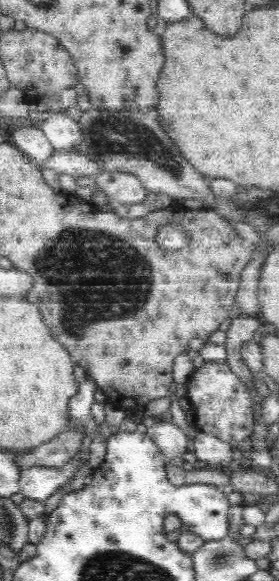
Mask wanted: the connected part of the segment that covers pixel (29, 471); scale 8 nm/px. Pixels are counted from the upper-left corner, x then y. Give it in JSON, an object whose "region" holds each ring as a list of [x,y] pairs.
{"region":[[[77,454],[77,456],[72,461],[68,462],[68,464],[58,466],[58,468],[55,466],[54,468],[50,468],[49,466],[32,466],[24,468],[22,472],[20,472],[20,480],[18,480],[19,492],[24,494],[25,497],[31,498],[32,500],[39,500],[40,502],[50,498],[56,490],[76,476],[76,472],[82,468],[81,462],[79,461],[87,460],[81,460],[80,454]]]}

